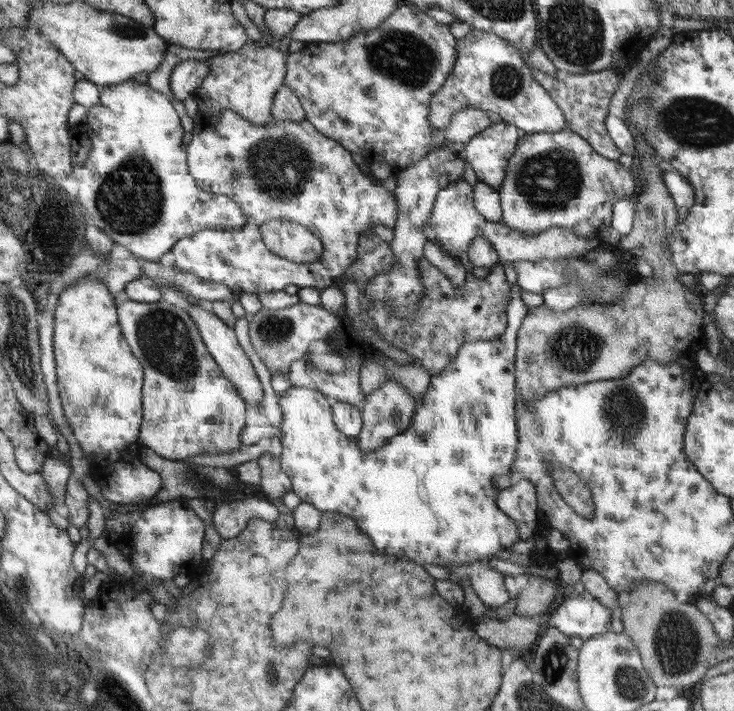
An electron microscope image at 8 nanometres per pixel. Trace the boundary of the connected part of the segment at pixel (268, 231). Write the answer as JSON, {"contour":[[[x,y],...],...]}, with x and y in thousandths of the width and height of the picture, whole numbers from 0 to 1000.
{"contour":[[[366,309],[356,318],[356,331],[368,354],[403,371],[431,368],[443,352],[437,333],[405,312]]]}

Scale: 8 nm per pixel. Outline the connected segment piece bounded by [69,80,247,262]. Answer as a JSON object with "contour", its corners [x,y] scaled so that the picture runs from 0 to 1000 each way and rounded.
{"contour":[[[177,113],[166,120],[139,122],[135,146],[120,155],[114,176],[124,188],[121,195],[127,208],[119,228],[101,238],[94,256],[128,315],[154,339],[172,346],[180,359],[213,368],[221,357],[234,353],[245,336],[260,335],[286,321],[322,323],[337,314],[328,290],[313,276],[293,274],[268,259],[257,233],[253,233],[255,208],[248,197],[251,183],[245,166],[234,143],[202,118]]]}

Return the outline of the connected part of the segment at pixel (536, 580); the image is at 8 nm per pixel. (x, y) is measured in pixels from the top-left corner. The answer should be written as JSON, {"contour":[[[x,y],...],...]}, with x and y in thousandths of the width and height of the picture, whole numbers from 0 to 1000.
{"contour":[[[728,807],[717,810],[719,812],[719,820],[714,830],[707,833],[700,865],[730,869],[744,862],[749,850],[757,844],[763,817],[760,813],[730,812]]]}

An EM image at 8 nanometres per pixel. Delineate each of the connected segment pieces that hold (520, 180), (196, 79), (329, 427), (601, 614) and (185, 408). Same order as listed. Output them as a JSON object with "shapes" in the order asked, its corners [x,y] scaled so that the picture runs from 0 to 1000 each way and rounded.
{"shapes":[[[[775,180],[755,188],[717,187],[693,225],[685,262],[678,267],[684,312],[713,328],[768,319],[800,336],[816,335],[815,326],[832,318],[837,284],[858,278],[866,267],[858,241],[820,219]]],[[[257,83],[243,90],[234,97],[232,107],[232,124],[237,131],[237,139],[249,145],[253,138],[264,134],[285,104],[282,86]]],[[[699,399],[693,411],[693,423],[689,429],[689,442],[692,444],[692,459],[687,470],[681,471],[673,481],[642,481],[629,484],[628,492],[623,496],[616,511],[606,518],[605,522],[595,527],[587,529],[584,547],[576,554],[572,572],[563,582],[561,598],[556,602],[556,610],[542,610],[535,613],[515,633],[499,639],[492,634],[486,615],[471,613],[458,598],[454,591],[452,565],[443,553],[433,547],[422,547],[418,544],[396,544],[388,554],[380,556],[380,571],[386,579],[386,592],[379,601],[376,613],[381,616],[384,623],[384,637],[380,648],[384,661],[394,668],[396,675],[396,689],[407,699],[410,706],[421,706],[433,713],[439,720],[462,720],[469,726],[475,726],[486,733],[486,737],[499,748],[508,759],[512,771],[518,772],[520,779],[529,782],[542,782],[550,788],[564,788],[565,792],[575,795],[578,792],[595,793],[601,796],[628,795],[646,788],[659,788],[670,785],[673,779],[683,776],[684,772],[698,774],[700,765],[710,759],[708,745],[704,743],[706,736],[684,720],[677,713],[677,695],[680,689],[670,686],[668,678],[673,672],[673,667],[693,668],[699,650],[704,644],[704,589],[703,589],[703,541],[700,540],[700,495],[703,494],[703,470],[710,461],[710,456],[715,450],[715,444],[722,440],[722,433],[717,430],[714,422],[708,418],[710,405],[706,399]]],[[[800,830],[790,837],[782,831],[749,866],[745,880],[756,880],[771,895],[798,900],[828,887],[834,864],[834,857],[828,857]]],[[[223,421],[208,426],[169,422],[161,428],[166,467],[176,478],[180,495],[196,515],[196,549],[192,568],[196,571],[196,588],[192,594],[187,622],[208,633],[229,647],[251,648],[267,640],[290,640],[324,633],[327,608],[332,602],[335,568],[324,547],[305,527],[279,485],[272,463],[263,446],[252,435],[243,433]]]]}

